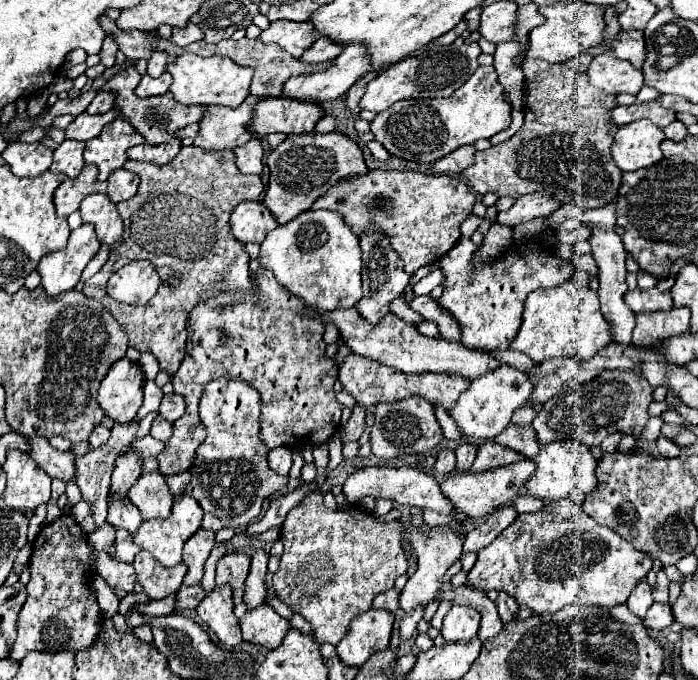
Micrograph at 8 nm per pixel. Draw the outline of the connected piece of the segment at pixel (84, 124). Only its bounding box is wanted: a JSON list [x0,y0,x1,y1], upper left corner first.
[65,108,119,140]

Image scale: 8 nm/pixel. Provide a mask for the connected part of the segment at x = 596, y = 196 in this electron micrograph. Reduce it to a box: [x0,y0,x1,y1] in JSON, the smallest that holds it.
[461,52,621,210]

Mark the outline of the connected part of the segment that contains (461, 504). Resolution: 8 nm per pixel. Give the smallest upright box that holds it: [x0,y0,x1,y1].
[441,460,535,520]

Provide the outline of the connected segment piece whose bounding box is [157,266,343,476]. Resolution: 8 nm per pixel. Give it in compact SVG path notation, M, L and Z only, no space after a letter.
M261 266L257 272L251 272L253 288L251 290L233 290L221 292L215 298L205 300L205 304L197 304L187 320L187 354L181 362L179 372L173 376L173 388L181 394L187 402L187 412L181 420L173 424L173 436L169 438L165 450L157 456L159 472L179 474L191 468L193 456L197 446L205 440L205 426L199 418L199 398L203 388L213 378L239 378L251 384L261 394L261 442L267 450L277 446L289 446L289 450L305 450L307 442L309 448L315 448L327 442L341 424L341 410L343 406L335 398L335 378L337 378L337 364L335 358L325 356L325 324L317 316L317 310L307 308L297 296L289 294L283 286L277 284L273 272Z

